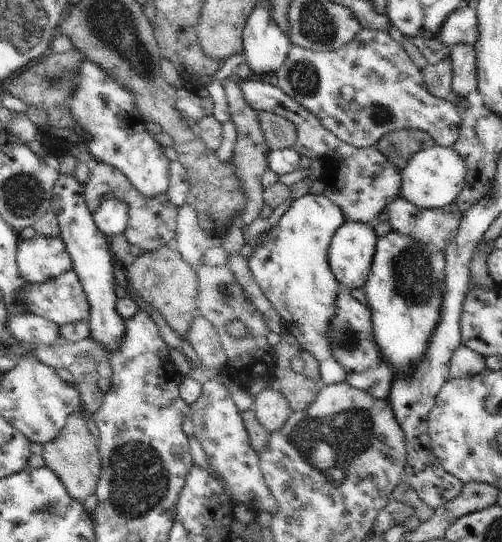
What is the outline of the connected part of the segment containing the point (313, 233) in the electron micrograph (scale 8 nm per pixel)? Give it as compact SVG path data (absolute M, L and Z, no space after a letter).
M306 194L296 199L284 216L269 228L247 259L255 283L280 314L284 328L296 337L302 350L311 352L319 362L321 381L326 387L347 380L346 369L333 357L328 338L341 289L330 270L329 246L337 228L344 223L342 209L325 194Z

